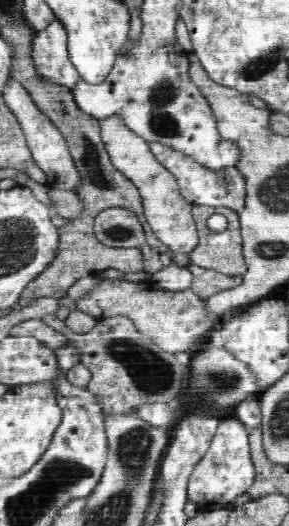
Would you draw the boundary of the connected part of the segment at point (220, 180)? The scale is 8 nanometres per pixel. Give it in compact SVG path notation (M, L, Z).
M149 141L148 146L155 158L176 178L180 194L186 201L192 204L233 208L235 212L244 207L246 184L236 167L211 169L199 164L183 151L159 144L158 141Z

